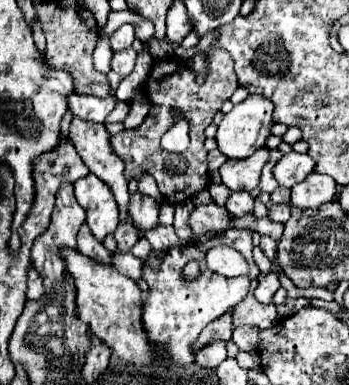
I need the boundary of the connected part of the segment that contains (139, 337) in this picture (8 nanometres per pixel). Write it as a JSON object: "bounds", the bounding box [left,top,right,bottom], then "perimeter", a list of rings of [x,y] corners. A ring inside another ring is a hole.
{"bounds":[61,248,155,366],"perimeter":[[[63,248],[61,258],[65,262],[67,272],[75,280],[77,286],[77,312],[79,318],[91,328],[95,336],[99,336],[119,358],[125,362],[133,362],[137,366],[147,366],[149,360],[155,358],[153,346],[147,342],[147,334],[141,326],[141,290],[129,278],[119,274],[113,266],[95,262],[73,248]]]}

